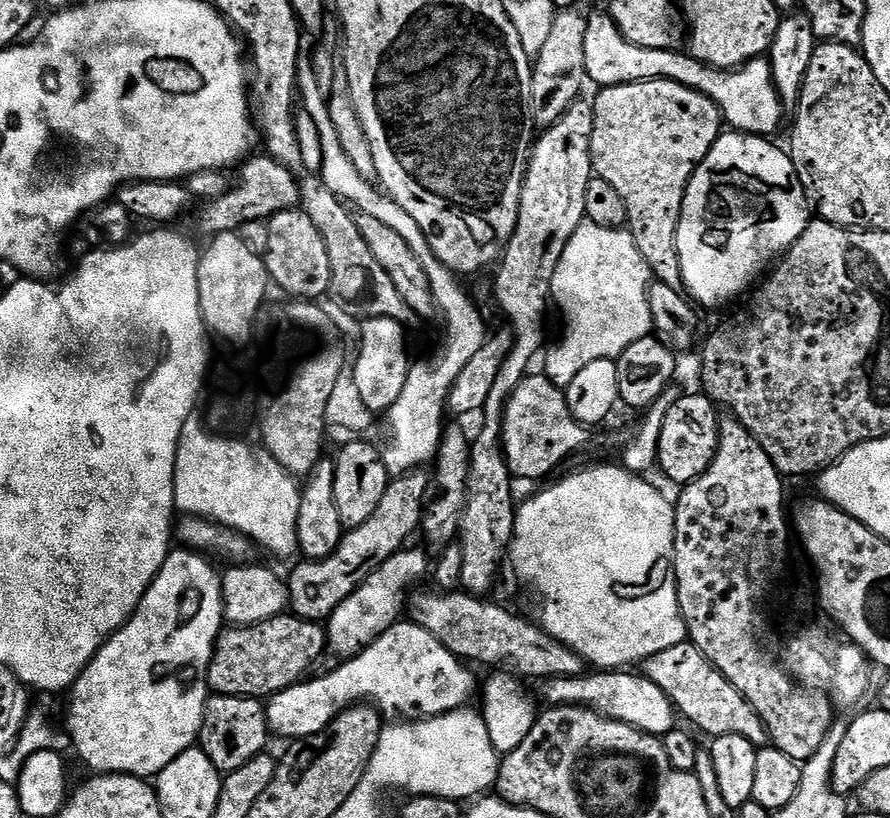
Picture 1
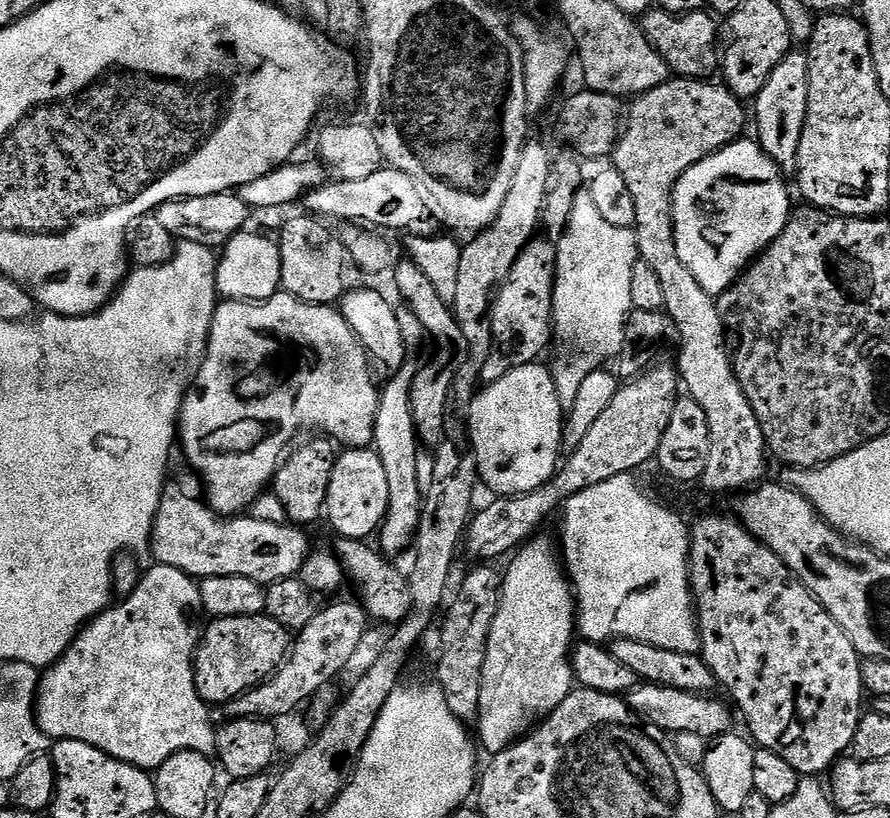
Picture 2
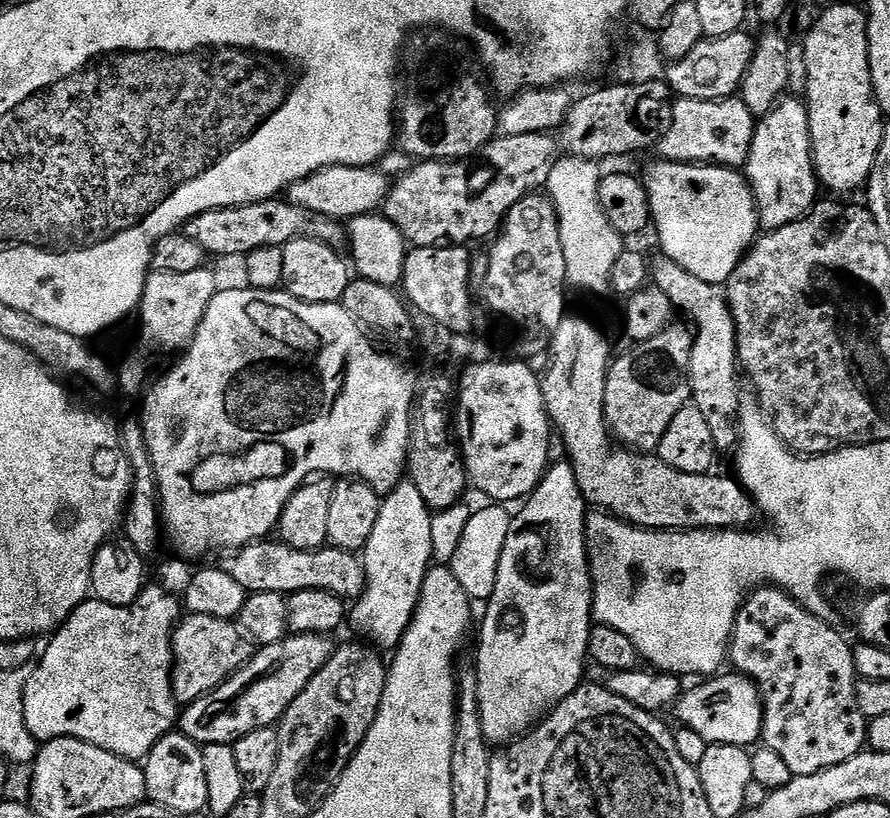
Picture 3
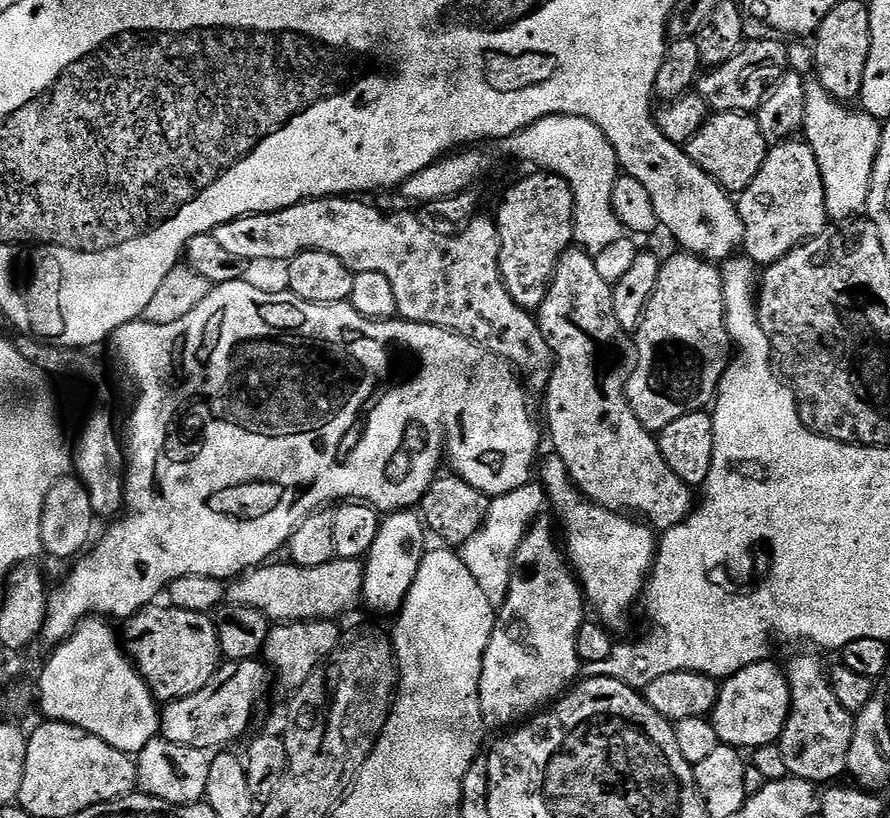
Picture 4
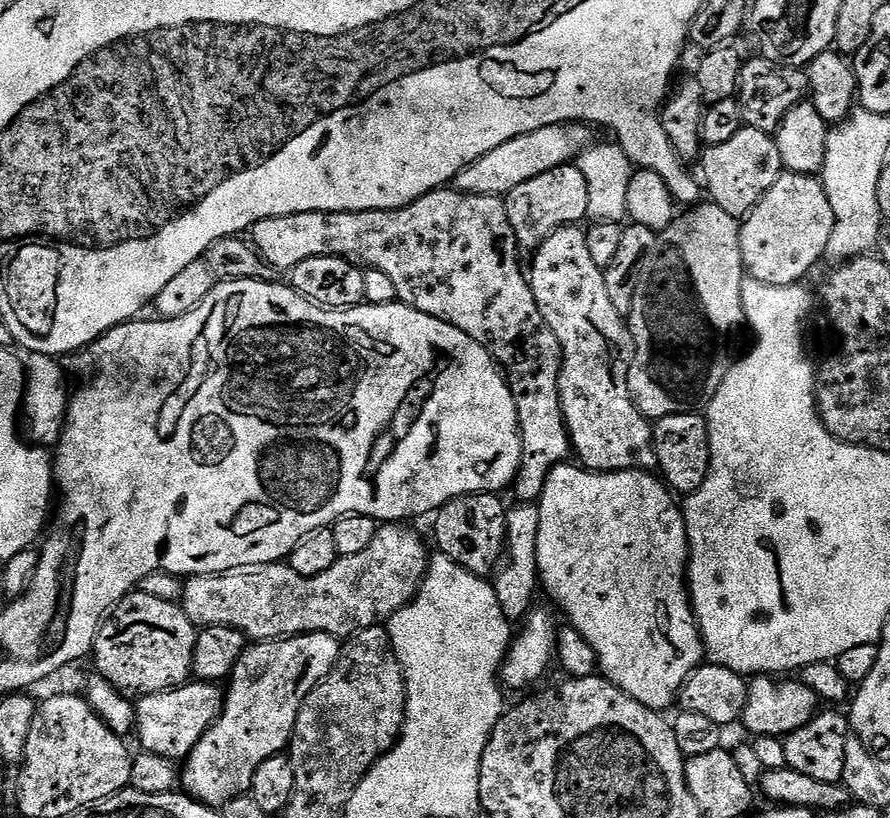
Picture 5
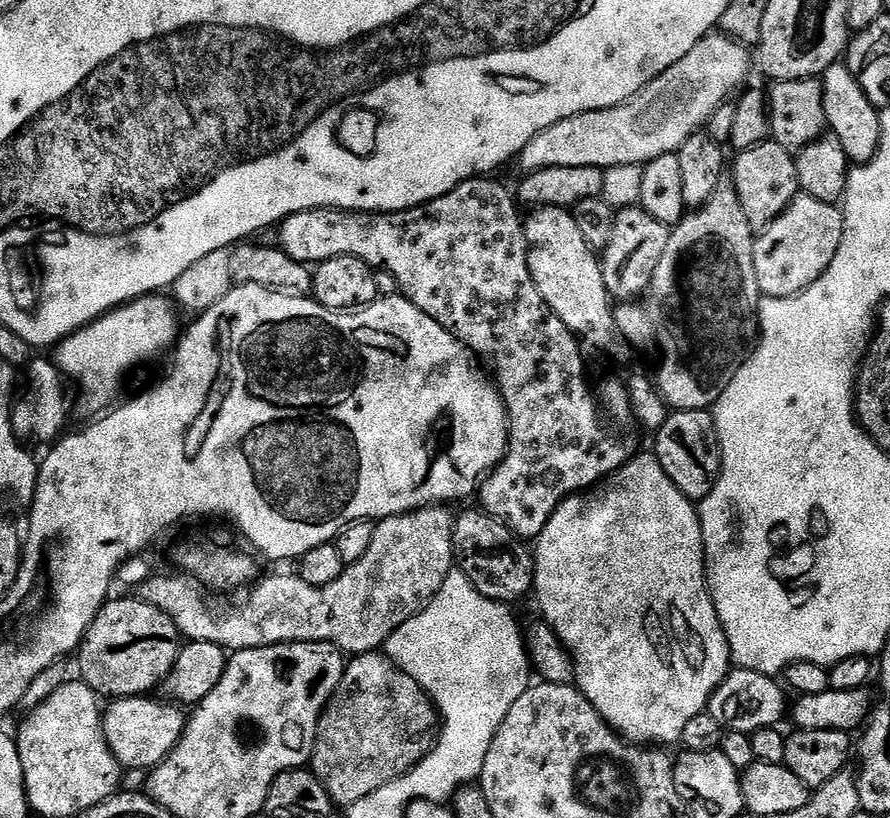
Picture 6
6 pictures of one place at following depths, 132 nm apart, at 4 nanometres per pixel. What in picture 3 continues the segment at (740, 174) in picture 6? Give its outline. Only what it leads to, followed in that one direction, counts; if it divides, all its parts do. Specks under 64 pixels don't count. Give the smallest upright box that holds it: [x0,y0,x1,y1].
[659,98,757,170]

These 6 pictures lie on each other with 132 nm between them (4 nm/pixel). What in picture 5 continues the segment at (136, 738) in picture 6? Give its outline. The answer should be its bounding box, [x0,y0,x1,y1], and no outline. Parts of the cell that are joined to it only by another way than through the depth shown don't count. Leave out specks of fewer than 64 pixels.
[134,682,224,762]

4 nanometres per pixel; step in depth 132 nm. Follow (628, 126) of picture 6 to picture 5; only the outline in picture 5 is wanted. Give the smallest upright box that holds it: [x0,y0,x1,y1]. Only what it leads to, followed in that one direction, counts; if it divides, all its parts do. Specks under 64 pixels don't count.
[454,122,593,197]

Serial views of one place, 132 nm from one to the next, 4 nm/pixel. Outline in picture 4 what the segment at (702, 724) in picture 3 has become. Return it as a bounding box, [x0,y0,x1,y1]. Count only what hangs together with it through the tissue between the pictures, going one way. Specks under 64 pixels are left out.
[710,658,792,750]

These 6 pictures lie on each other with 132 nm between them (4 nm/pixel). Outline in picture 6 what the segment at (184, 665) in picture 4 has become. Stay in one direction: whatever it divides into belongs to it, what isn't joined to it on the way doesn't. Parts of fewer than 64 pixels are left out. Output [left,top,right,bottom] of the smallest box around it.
[78,598,181,698]

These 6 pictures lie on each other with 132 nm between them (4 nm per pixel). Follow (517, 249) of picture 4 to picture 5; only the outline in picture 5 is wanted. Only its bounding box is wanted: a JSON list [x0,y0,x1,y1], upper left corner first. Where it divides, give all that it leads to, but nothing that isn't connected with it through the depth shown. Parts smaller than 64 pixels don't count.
[504,163,589,250]

